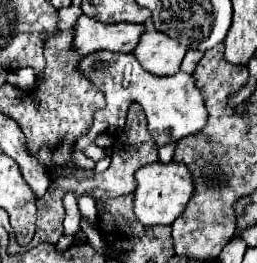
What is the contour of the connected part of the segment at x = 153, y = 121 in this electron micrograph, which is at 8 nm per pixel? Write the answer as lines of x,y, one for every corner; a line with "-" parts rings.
98,51
98,53
88,53
82,57
78,63
78,71
106,97
106,107
100,109
94,115
94,125
88,129
88,133
76,143
76,149
86,149
88,145
94,143
98,133
108,133
110,137
118,137
124,129
126,121
126,111
130,103
138,103
144,109
150,137
154,137
158,147
164,147
168,143
176,143
178,139
186,135
198,133
206,125
206,107
202,101
202,95
194,83
194,77
188,73
178,71
176,75
168,77
158,77
150,75
148,71
142,69
138,59
132,53
110,53
110,51

